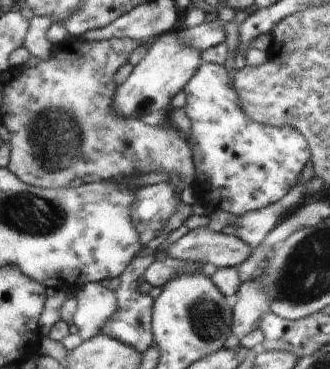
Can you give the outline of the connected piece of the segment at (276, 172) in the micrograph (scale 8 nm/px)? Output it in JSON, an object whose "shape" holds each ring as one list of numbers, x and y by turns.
{"shape":[[202,62,195,76,187,81,184,92,187,103,183,110,191,121,192,159,196,170,193,185,198,202,213,206,215,211,243,216,277,202,299,182,301,171,311,160,307,141,300,132,289,126,275,128,251,120,241,108,239,94,233,88,233,78,223,63]]}

